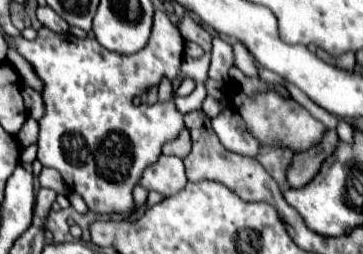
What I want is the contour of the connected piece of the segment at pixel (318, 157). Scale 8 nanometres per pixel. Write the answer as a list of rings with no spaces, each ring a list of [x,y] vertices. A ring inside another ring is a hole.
[[[327,129],[321,145],[313,147],[313,151],[305,151],[305,155],[295,155],[293,165],[287,173],[287,179],[289,179],[291,187],[305,187],[319,173],[321,165],[333,155],[337,143],[339,143],[337,131]]]

